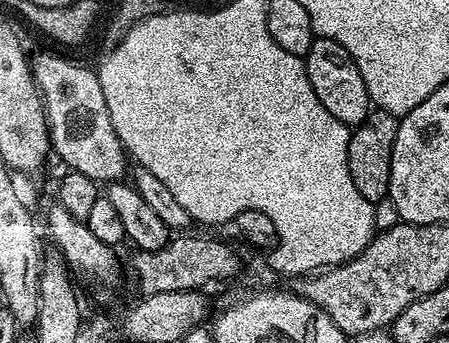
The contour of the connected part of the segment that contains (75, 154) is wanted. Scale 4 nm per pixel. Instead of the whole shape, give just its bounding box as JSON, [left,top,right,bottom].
[33,52,129,182]

